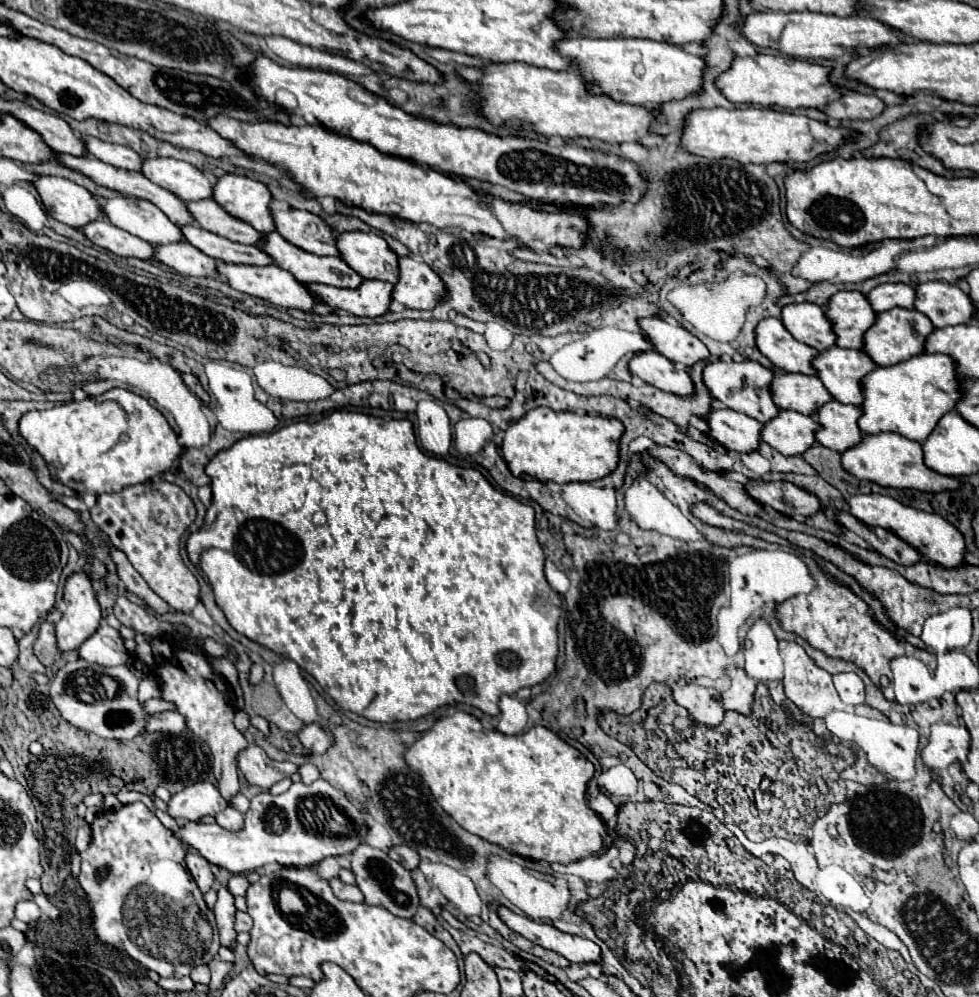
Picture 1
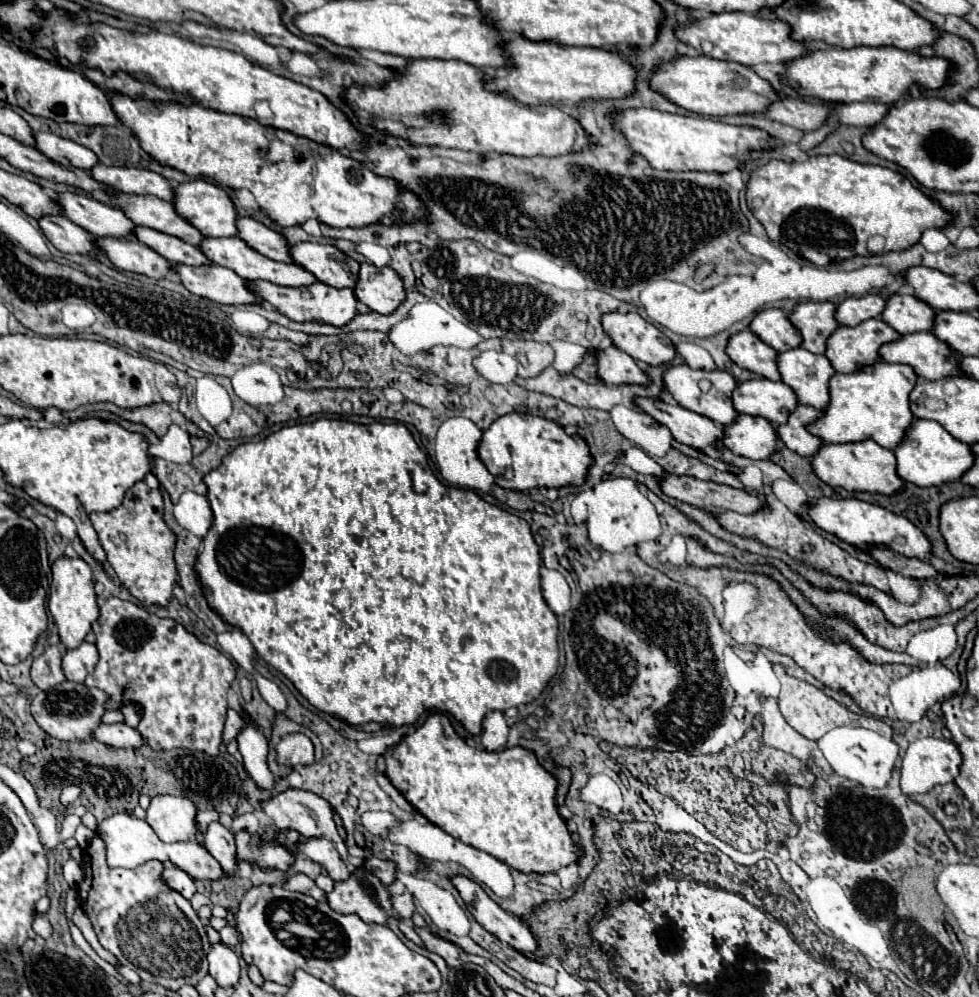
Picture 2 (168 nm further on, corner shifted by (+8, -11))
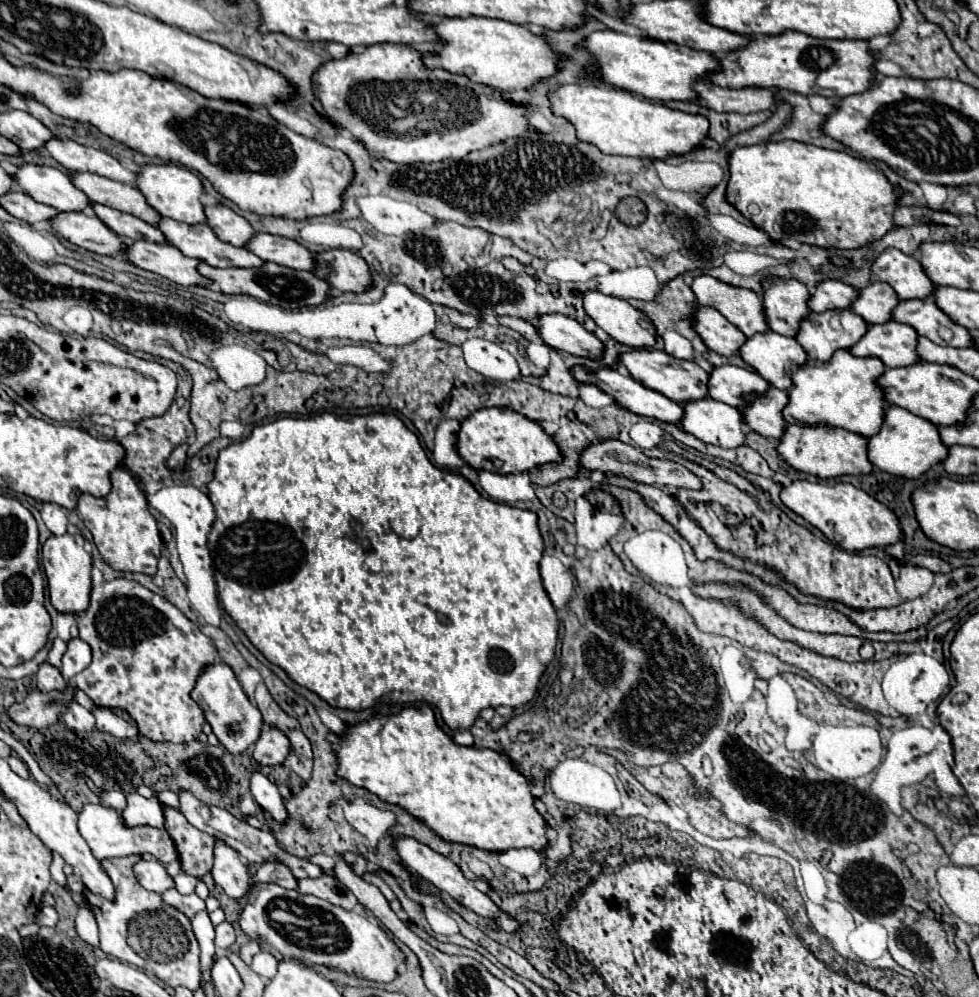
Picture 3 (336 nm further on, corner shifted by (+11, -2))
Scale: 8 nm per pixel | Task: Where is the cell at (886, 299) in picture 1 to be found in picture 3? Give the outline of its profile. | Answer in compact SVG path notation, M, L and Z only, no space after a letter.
M826 279L814 287L814 293L808 297L808 307L814 313L822 313L826 309L848 309L854 297L856 297L854 287L842 281Z

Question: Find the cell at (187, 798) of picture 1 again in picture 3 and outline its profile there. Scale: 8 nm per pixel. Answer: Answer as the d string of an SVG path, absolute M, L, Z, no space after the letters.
M136 791L126 795L126 807L122 809L120 817L124 827L136 827L136 825L162 827L164 825L164 813L158 799L156 797L146 799Z

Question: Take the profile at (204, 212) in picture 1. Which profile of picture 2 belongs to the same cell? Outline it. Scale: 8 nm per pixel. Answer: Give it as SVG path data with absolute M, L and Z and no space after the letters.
M119 194L111 196L111 204L117 204L137 226L177 236L195 246L199 246L205 240L205 236L197 228L191 228L191 224L187 224L187 220L183 220L183 216L175 212L175 206L171 202L159 200L155 196Z

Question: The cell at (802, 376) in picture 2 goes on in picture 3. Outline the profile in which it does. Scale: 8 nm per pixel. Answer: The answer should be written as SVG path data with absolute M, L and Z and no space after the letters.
M774 331L746 337L738 349L738 355L780 391L792 389L792 373L808 359L806 351L794 337L776 335Z

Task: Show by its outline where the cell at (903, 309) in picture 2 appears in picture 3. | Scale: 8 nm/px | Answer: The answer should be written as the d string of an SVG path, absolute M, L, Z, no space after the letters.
M872 281L870 285L856 291L856 299L850 305L850 311L860 315L868 325L890 321L892 309L898 305L898 297L888 287L888 283Z

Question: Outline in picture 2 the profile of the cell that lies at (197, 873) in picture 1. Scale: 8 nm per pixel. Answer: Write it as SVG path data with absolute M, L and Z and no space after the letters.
M165 868L163 870L163 880L167 882L169 888L177 890L179 894L183 894L187 900L191 900L191 896L197 892L195 888L195 880L191 876L187 876L187 872L183 872L181 868Z

